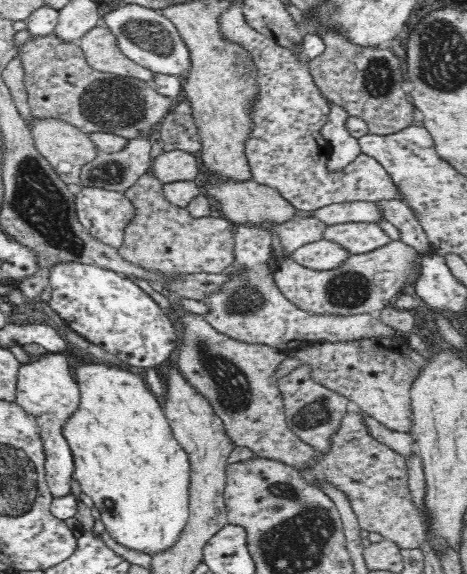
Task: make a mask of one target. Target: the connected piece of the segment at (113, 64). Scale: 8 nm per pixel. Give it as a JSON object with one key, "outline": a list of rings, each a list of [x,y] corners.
{"outline":[[[105,25],[90,29],[75,43],[83,50],[85,62],[97,71],[116,76],[134,77],[147,82],[153,79],[154,72],[121,53],[115,44],[115,36]]]}

